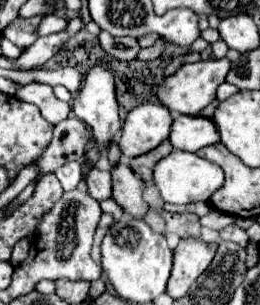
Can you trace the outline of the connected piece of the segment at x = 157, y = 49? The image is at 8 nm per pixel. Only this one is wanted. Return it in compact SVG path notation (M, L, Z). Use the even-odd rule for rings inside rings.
M160 37L158 41L156 41L156 45L154 47L146 47L146 49L140 49L140 53L138 53L138 59L140 61L154 61L154 59L158 59L162 53L164 53L164 49L166 49L166 41Z

